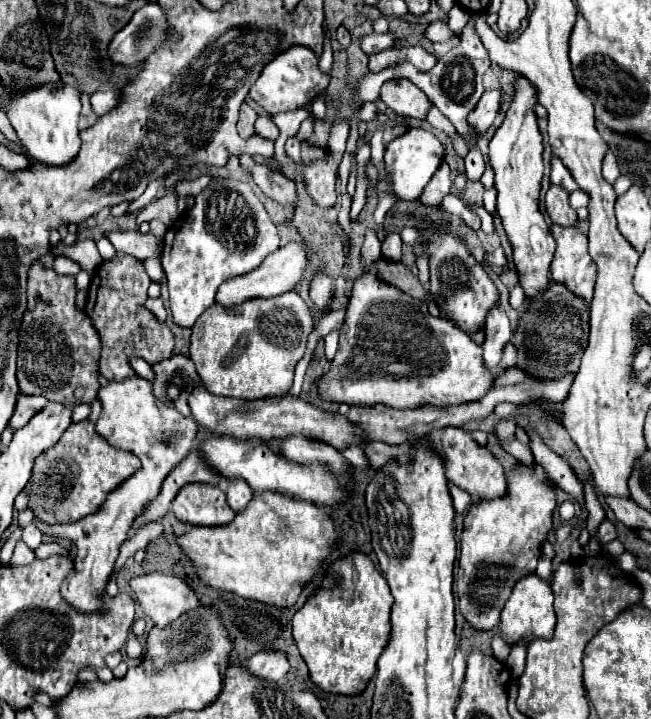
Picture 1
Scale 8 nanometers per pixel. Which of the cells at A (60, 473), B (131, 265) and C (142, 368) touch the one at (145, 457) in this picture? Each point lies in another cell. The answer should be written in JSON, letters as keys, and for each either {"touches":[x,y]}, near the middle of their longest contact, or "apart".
{"A":{"touches":[110,491]},"B":{"touches":[124,379]},"C":{"touches":[145,378]}}

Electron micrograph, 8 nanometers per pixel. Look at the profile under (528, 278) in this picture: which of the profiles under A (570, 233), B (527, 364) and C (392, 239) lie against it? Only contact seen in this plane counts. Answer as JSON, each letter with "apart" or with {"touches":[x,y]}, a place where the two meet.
{"A":{"touches":[554,251]},"B":{"touches":[540,291]},"C":"apart"}

